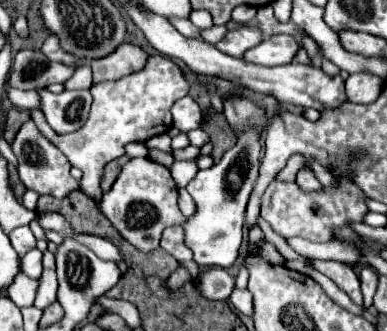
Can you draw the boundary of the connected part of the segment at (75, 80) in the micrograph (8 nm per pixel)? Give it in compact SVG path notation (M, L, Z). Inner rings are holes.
M85 62L83 66L79 66L79 70L73 74L73 78L69 78L67 80L67 84L65 84L65 88L69 90L73 90L73 88L91 88L91 84L93 84L93 72L91 72L91 66Z

